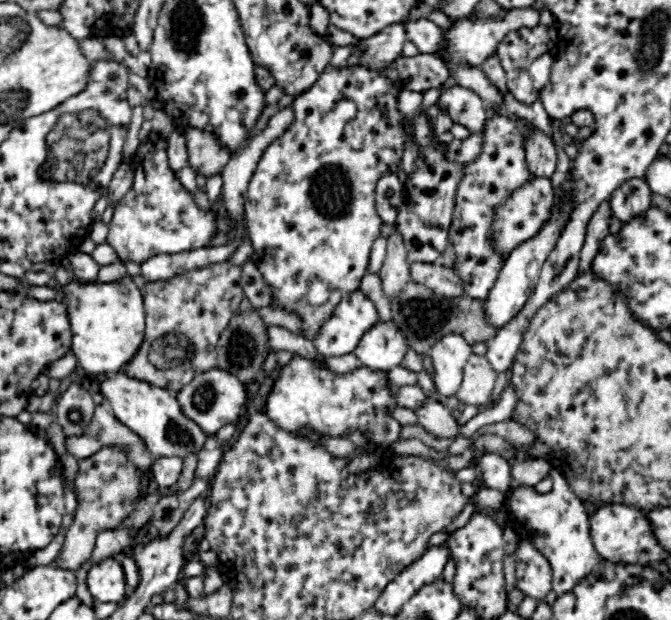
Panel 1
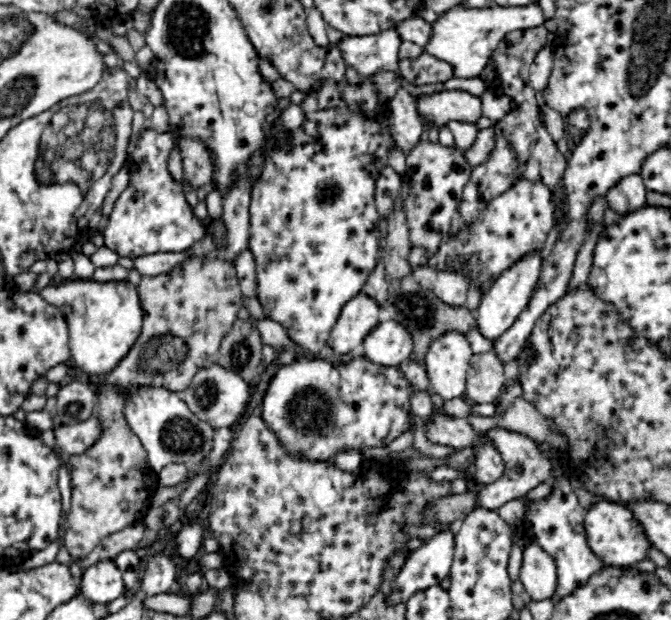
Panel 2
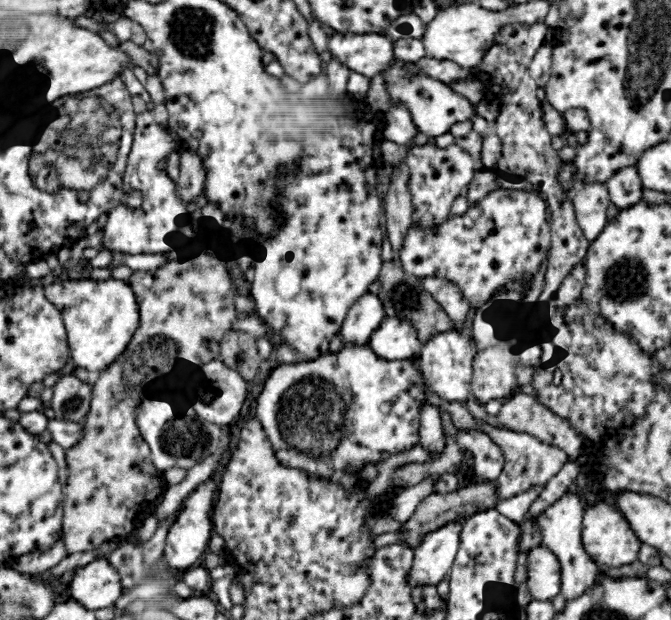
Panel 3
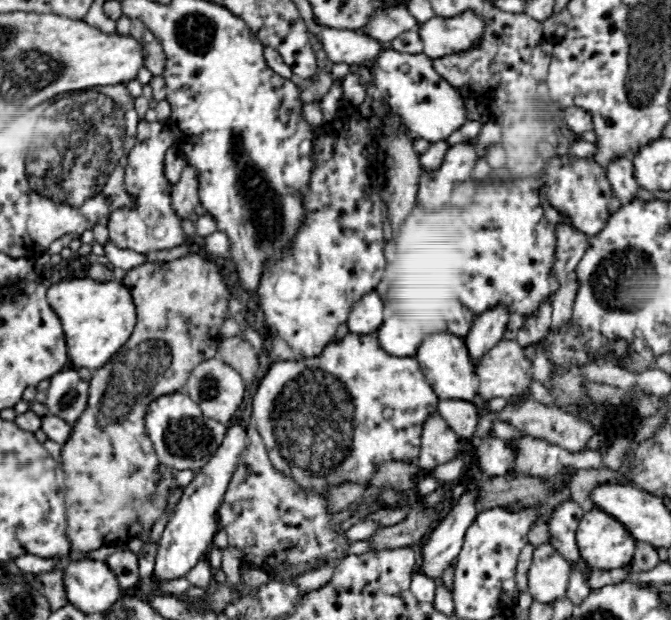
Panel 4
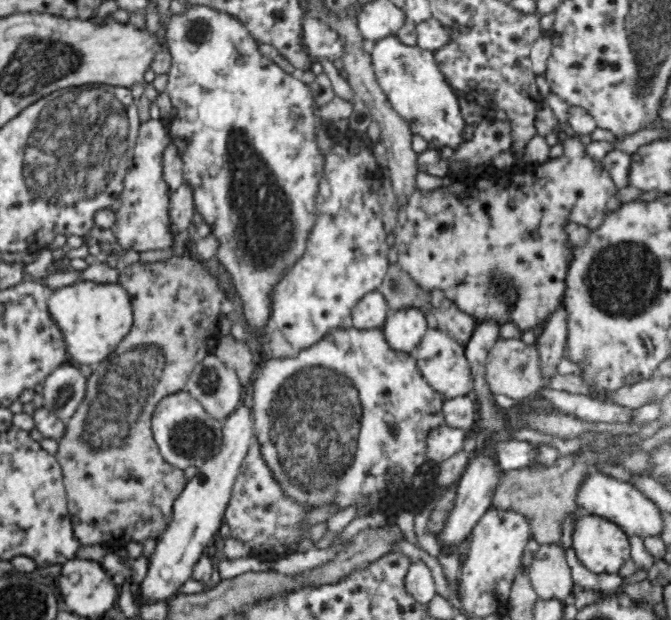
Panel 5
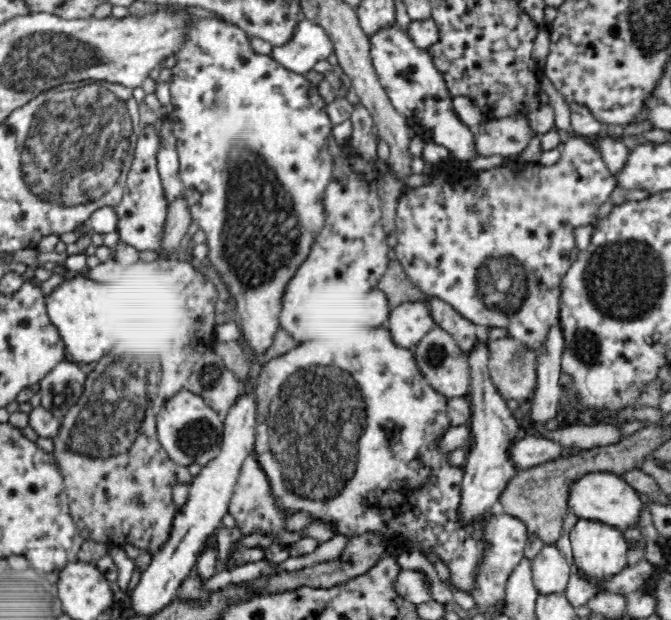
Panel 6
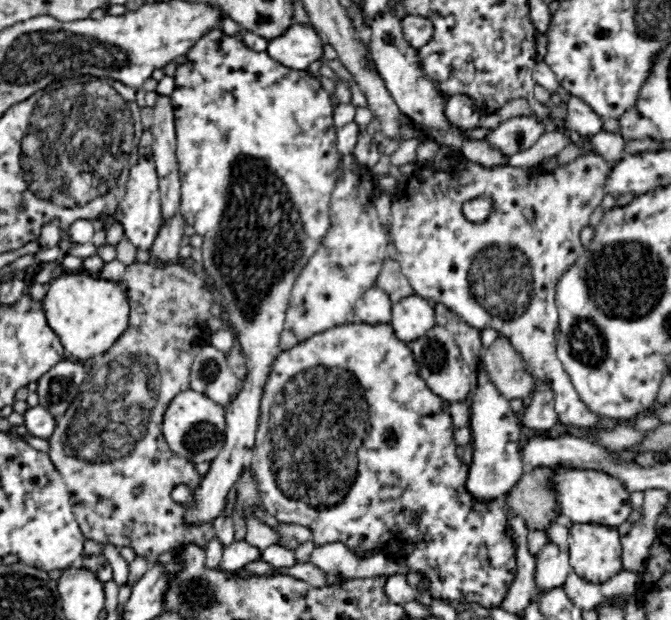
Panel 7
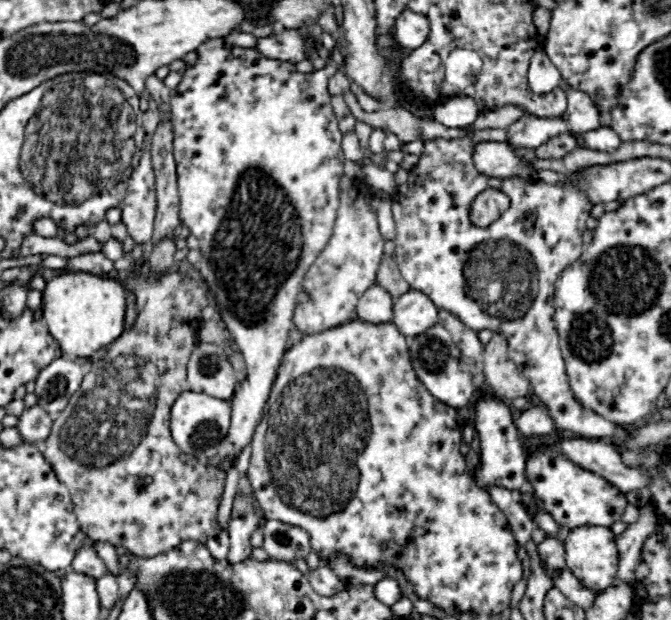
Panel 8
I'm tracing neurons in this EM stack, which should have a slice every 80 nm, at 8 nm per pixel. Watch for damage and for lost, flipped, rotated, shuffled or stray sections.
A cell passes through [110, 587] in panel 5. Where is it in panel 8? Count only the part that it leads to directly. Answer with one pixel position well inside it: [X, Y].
[81, 604]

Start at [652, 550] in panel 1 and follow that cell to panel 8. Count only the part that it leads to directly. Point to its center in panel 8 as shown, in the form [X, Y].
[591, 552]

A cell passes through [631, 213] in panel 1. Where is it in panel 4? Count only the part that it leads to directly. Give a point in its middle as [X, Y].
[621, 174]

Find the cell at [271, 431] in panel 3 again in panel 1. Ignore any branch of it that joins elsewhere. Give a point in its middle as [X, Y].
[305, 394]

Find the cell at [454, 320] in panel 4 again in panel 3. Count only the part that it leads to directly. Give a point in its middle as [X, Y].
[451, 297]

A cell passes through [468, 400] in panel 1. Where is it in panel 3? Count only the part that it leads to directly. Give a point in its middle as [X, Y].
[493, 378]

